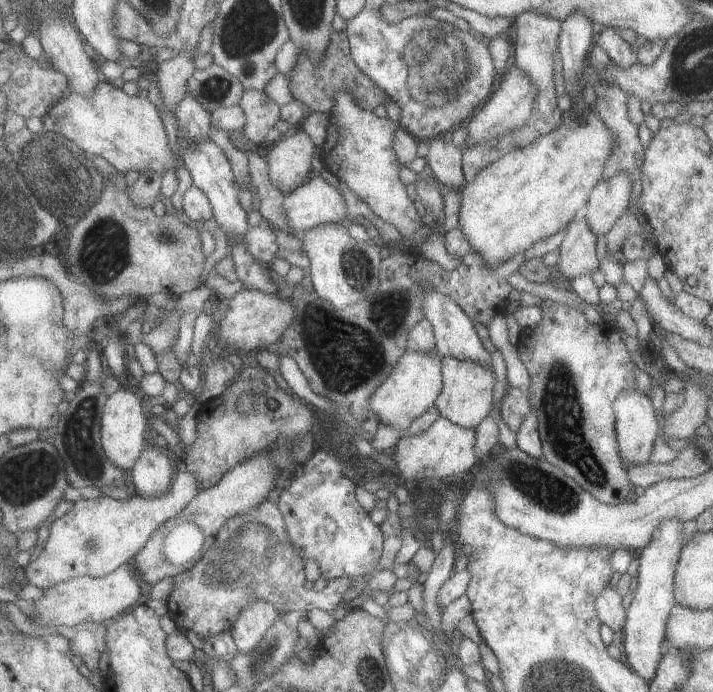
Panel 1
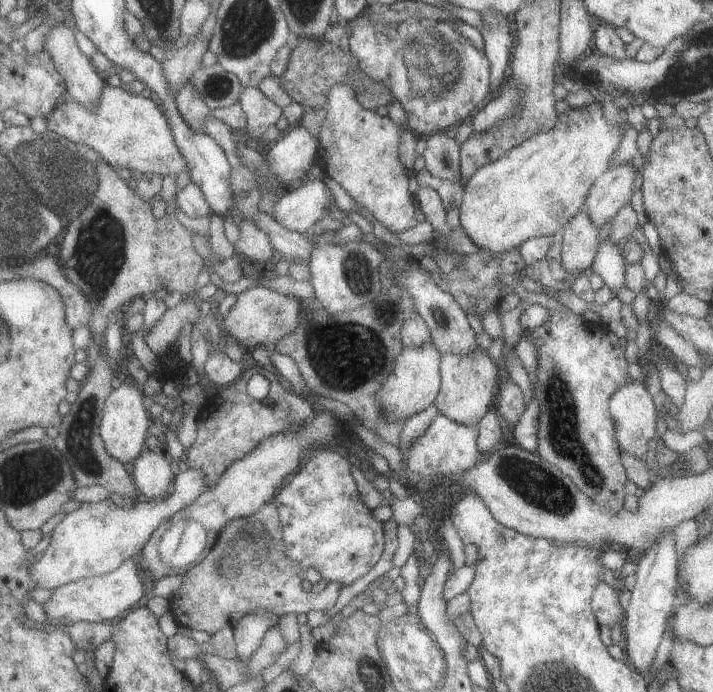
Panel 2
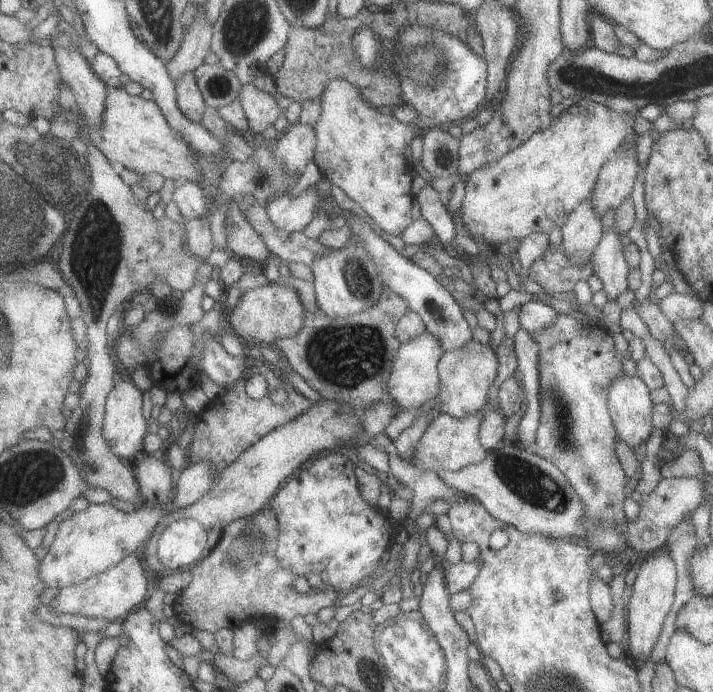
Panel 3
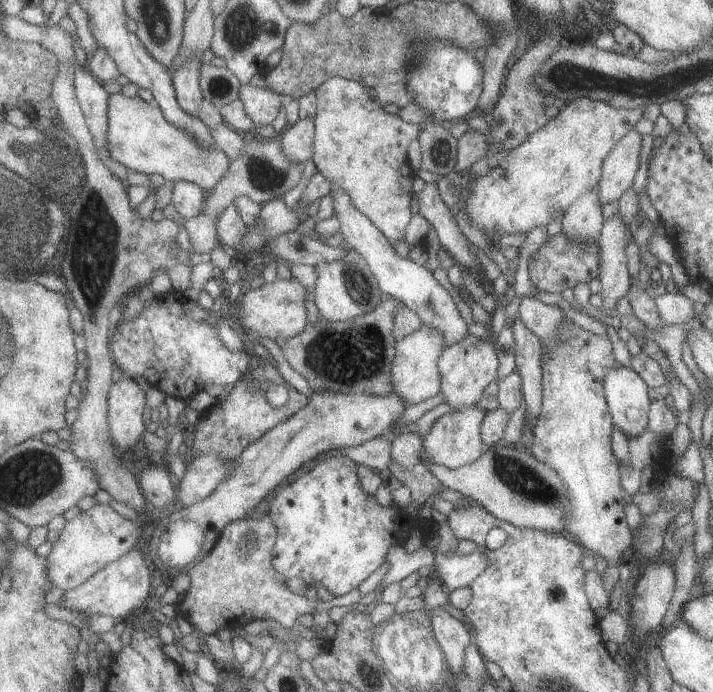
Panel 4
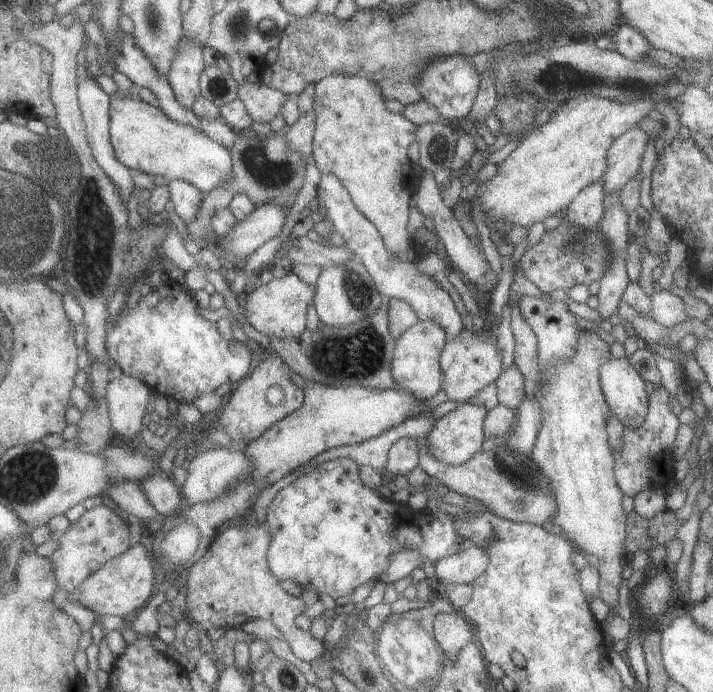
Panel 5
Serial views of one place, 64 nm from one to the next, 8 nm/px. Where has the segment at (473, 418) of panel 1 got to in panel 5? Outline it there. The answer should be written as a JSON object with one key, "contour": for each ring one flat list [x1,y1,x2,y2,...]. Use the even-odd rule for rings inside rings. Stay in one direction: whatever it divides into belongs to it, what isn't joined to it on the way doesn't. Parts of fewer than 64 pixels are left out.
{"contour":[[484,329,482,332,464,330,446,341,446,346,440,354,440,370,442,370,442,390,456,404,469,403,484,387,494,384,502,372,502,355,496,346,496,335,493,329]]}

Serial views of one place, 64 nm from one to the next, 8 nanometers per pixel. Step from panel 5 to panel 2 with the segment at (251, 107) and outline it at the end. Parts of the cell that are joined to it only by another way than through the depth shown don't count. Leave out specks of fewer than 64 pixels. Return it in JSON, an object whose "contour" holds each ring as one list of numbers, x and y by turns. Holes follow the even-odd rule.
{"contour":[[245,87,239,101,247,118,246,132,257,141,282,116,282,110,268,100,258,87]]}

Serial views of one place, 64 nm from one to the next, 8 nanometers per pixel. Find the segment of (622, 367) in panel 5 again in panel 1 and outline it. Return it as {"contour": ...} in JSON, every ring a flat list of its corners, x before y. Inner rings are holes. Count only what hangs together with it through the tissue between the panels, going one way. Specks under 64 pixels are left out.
{"contour":[[626,388,614,400,614,416,616,416,615,431,620,451,620,458,624,468,630,464,646,464,650,462,650,454,654,450,654,442,658,438,657,412,652,406,652,399,648,394,640,392,637,388]]}

